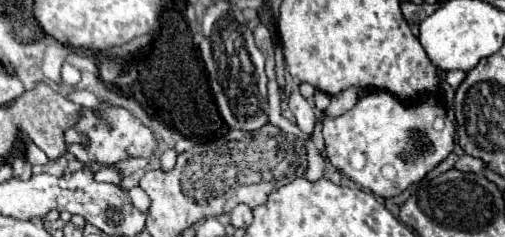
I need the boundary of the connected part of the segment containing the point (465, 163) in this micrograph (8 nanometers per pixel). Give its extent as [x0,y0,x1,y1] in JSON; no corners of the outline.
[456,154,486,172]

